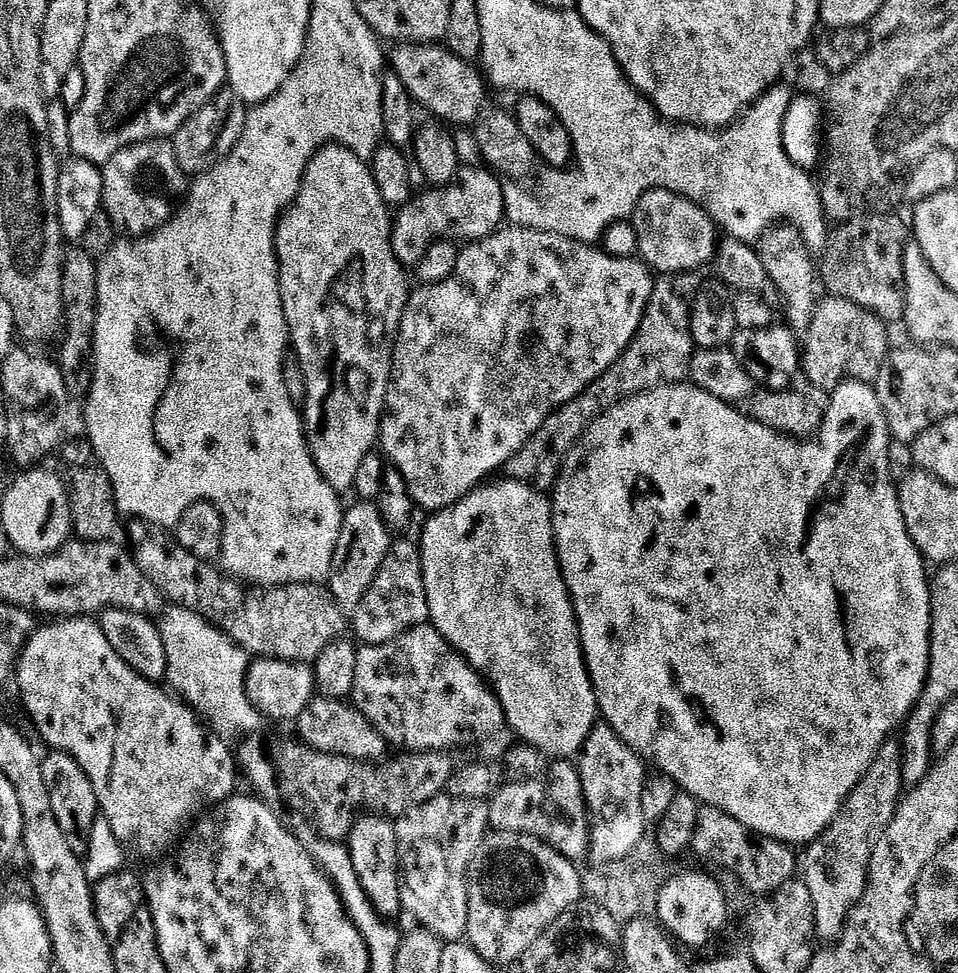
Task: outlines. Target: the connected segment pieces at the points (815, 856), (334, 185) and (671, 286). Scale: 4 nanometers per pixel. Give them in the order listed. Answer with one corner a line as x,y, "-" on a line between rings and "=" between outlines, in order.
893,738
882,746
882,750
874,758
870,770
866,770
864,777
854,786
854,790
844,800
840,813
830,822
824,833
807,845
808,857
802,860
802,876
808,885
810,894
814,898
814,912
816,914
816,934
821,941
835,942
844,932
851,914
868,889
868,871
874,858
874,850
886,834
890,822
900,809
900,802
906,792
906,785
902,778
902,754
904,745
899,739
=
328,144
316,152
308,163
308,170
304,175
298,198
280,217
280,224
276,227
276,260
280,264
280,293
284,303
284,313
288,319
290,348
302,362
302,370
306,378
306,398
302,405
302,415
308,437
308,448
311,449
312,457
324,480
340,494
353,491
358,478
358,468
362,466
362,458
366,458
366,454
370,454
377,447
380,425
388,402
388,389
393,381
392,358
396,350
396,335
400,332
400,323
410,295
408,280
404,277
405,265
397,262
392,249
393,223
393,213
378,190
378,182
374,178
369,161
354,154
349,148
343,148
341,144
=
703,271
674,272
656,280
656,288
648,303
648,309
640,323
636,336
615,362
620,368
620,390
615,399
629,400
643,392
651,392
664,384
679,384
689,379
692,355
697,346
692,337
692,303
706,283

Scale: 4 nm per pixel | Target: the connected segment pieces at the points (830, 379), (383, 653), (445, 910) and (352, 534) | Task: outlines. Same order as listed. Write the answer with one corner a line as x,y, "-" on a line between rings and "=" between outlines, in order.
825,295
802,340
803,375
808,375
813,389
834,390
846,380
875,381
890,355
888,328
869,308
841,296
=
431,623
411,628
385,644
361,647
354,682
350,697
354,707
384,735
385,740
393,745
405,744
405,749
414,752
448,752
468,743
476,746
506,724
504,707
485,677
=
451,794
417,802
395,821
400,851
400,871
404,881
404,912
413,912
419,923
445,942
467,937
470,922
470,873
490,832
490,804
486,800
467,800
=
356,502
353,508
349,507
345,511
344,525
336,547
336,562
332,565
330,577
330,591
341,605
359,605
382,570
393,543
393,533
380,513
379,503

